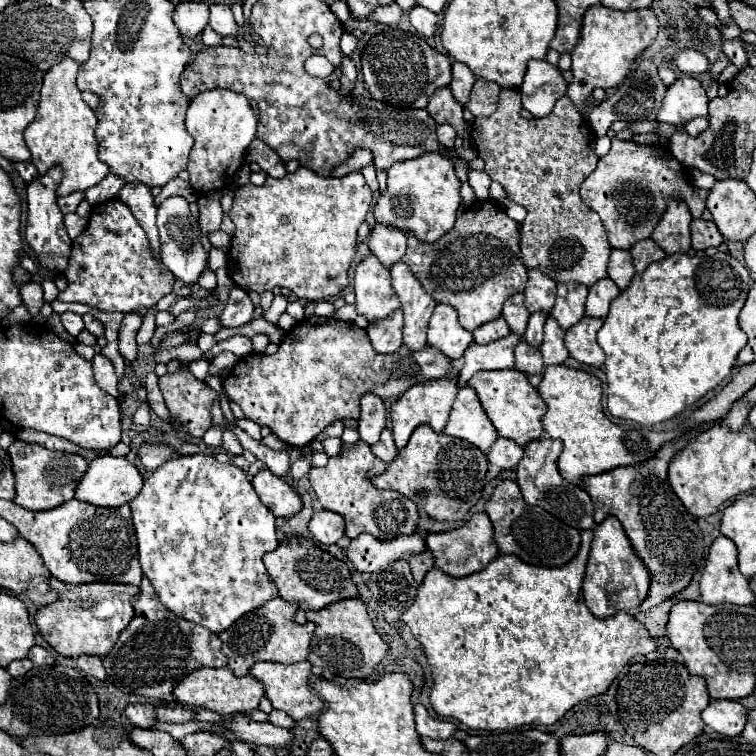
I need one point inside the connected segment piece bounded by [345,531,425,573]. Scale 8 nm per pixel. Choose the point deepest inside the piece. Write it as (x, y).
(368, 554)

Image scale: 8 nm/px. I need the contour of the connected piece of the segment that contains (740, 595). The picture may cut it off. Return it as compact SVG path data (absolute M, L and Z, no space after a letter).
M719 535L713 541L699 581L699 589L701 589L701 601L707 605L755 603L749 581L741 575L737 567L737 549L731 539Z

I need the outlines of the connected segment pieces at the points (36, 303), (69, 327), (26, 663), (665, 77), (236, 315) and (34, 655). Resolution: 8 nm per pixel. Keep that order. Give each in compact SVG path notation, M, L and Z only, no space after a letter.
M27 283L21 287L21 297L23 297L23 303L27 305L29 313L35 317L41 313L41 307L43 307L43 289L41 289L41 283Z
M63 313L61 315L61 323L63 323L63 327L65 327L65 331L69 333L69 335L73 335L73 337L77 337L81 331L83 331L83 319L81 319L81 315L77 315L77 313Z
M25 657L25 659L17 659L17 661L13 661L13 663L9 663L9 667L7 667L7 671L13 675L13 677L19 677L19 675L23 675L23 673L27 673L29 669L33 667L33 663Z
M663 59L661 67L659 67L659 77L661 77L661 81L665 85L671 85L677 79L677 73L675 73L675 69L673 69L673 65L671 65L669 59Z
M231 285L231 293L229 293L229 301L221 313L221 323L223 327L239 327L245 325L253 319L255 313L255 305L249 299L249 295L239 289L237 285Z
M35 645L31 651L29 651L29 655L27 655L35 665L53 665L55 663L55 657L45 649L45 647L39 647L39 645Z

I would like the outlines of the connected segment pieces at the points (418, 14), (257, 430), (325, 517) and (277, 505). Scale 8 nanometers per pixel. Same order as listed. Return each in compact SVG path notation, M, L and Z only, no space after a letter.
M415 5L413 11L409 13L411 25L423 35L423 37L433 37L437 27L439 27L439 17L431 13L429 9L423 9L421 5Z
M243 418L236 419L236 426L243 429L246 433L248 433L255 440L262 440L261 436L261 427L257 425L255 422Z
M333 511L315 513L309 521L309 531L323 545L333 545L345 535L345 519Z
M261 469L253 477L253 487L263 505L267 505L275 517L289 519L303 509L299 493L287 481L273 475L269 469Z

